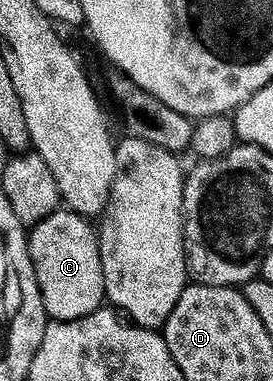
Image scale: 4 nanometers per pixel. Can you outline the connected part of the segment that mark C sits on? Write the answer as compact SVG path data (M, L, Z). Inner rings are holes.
M61 207L31 226L27 234L28 254L44 310L51 320L82 318L105 304L100 238L97 230L88 225L91 225L89 218Z

